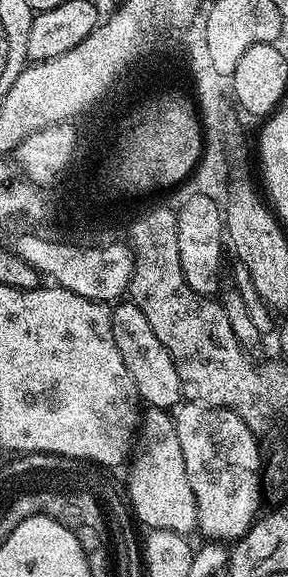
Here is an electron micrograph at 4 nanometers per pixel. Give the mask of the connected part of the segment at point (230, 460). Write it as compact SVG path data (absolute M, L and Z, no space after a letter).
M182 402L174 412L176 423L176 434L179 438L179 445L183 452L183 461L187 465L187 477L191 481L191 491L195 494L197 529L205 533L205 537L210 540L234 541L244 536L251 528L258 513L259 501L261 499L261 485L263 486L263 455L259 453L258 436L230 409L225 409L216 405L205 405L197 402Z

